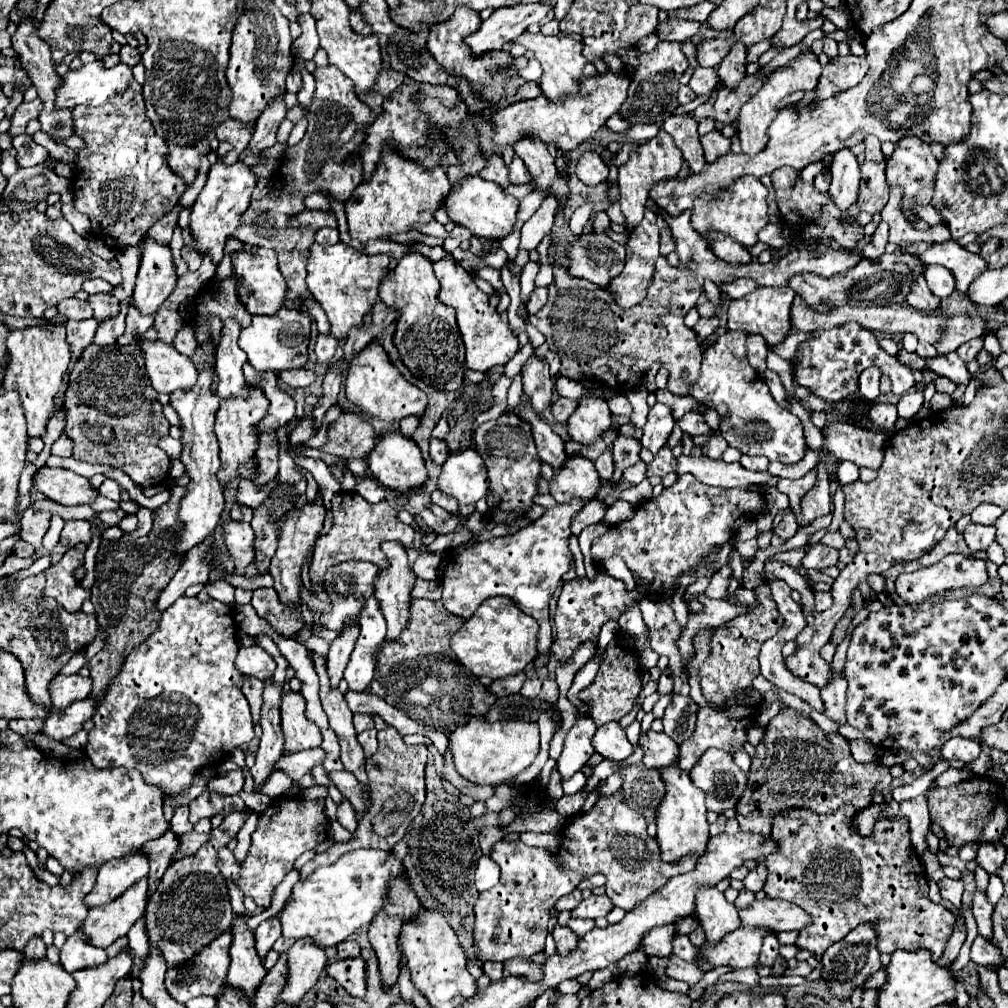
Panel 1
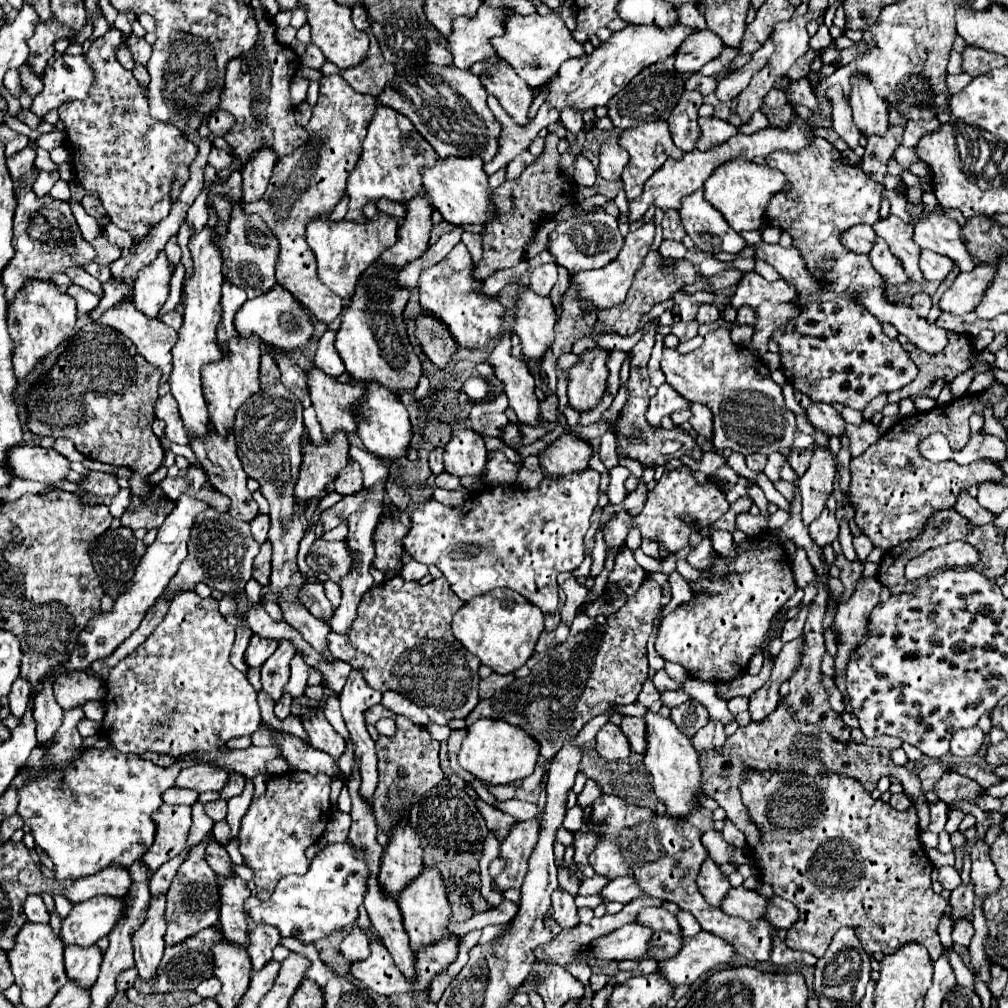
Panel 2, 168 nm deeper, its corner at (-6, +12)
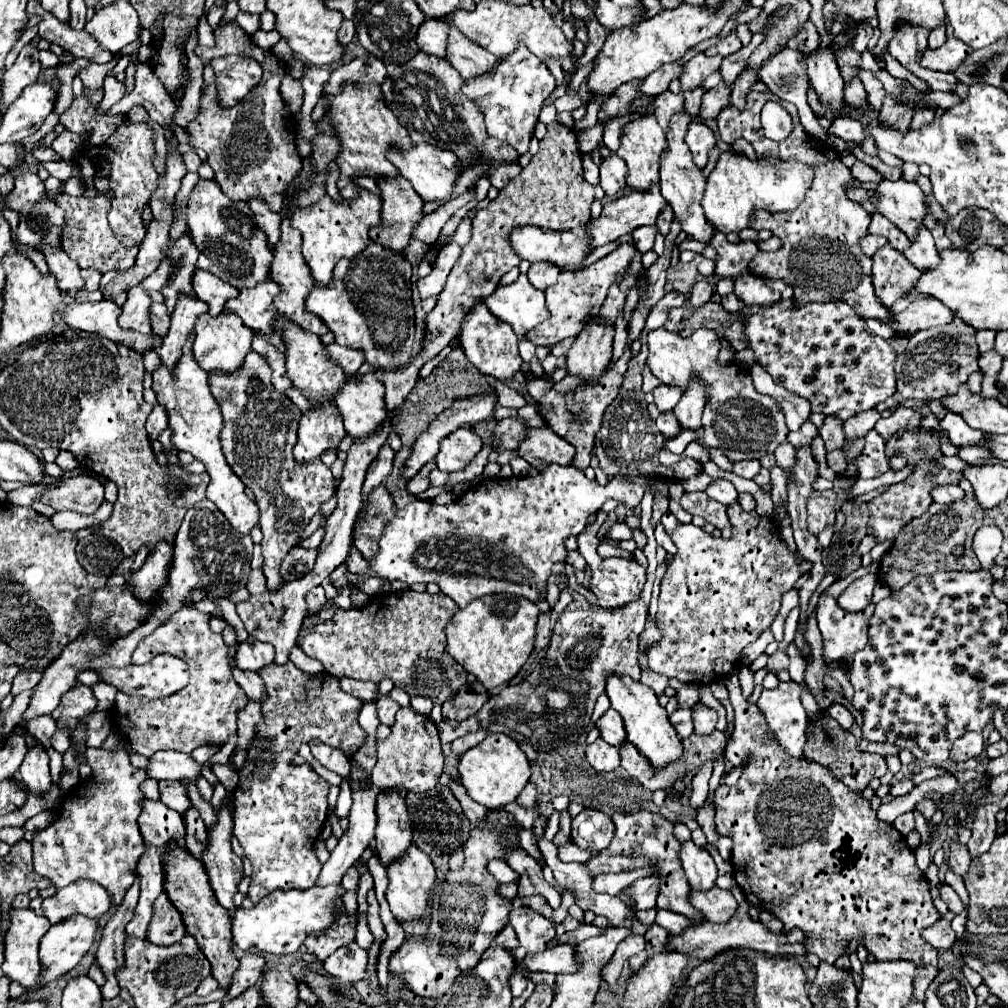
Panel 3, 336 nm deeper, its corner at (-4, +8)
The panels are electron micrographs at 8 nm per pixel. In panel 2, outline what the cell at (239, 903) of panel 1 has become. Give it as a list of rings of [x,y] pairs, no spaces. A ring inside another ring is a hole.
[[[208,840],[210,844],[206,846],[206,862],[208,866],[218,874],[218,876],[230,876],[232,874],[232,862],[222,844],[216,840]]]

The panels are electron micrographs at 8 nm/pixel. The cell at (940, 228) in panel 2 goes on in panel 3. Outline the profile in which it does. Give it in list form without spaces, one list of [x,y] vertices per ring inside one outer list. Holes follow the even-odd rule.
[[[882,180],[878,184],[880,202],[878,212],[896,224],[910,240],[916,240],[916,232],[924,228],[924,218],[930,212],[924,202],[924,192],[914,182]]]

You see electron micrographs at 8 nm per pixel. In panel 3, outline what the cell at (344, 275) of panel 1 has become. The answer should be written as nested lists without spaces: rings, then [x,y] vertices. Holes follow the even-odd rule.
[[[362,190],[360,198],[346,200],[342,204],[334,204],[328,196],[308,206],[304,210],[294,212],[292,226],[302,232],[302,254],[312,270],[312,278],[318,284],[330,284],[332,270],[338,260],[358,256],[370,244],[370,228],[380,224],[380,196]]]

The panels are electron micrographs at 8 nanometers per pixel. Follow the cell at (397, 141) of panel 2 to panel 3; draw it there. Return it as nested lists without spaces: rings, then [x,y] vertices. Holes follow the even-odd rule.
[[[344,84],[342,94],[338,96],[326,96],[330,106],[328,106],[328,116],[332,118],[340,138],[342,138],[342,152],[338,156],[338,168],[340,168],[340,180],[356,180],[360,176],[370,176],[374,180],[384,178],[384,176],[398,176],[396,166],[388,160],[388,152],[392,148],[396,150],[408,150],[412,146],[412,140],[408,138],[406,128],[398,122],[398,118],[392,114],[390,108],[386,108],[380,86],[378,84]]]

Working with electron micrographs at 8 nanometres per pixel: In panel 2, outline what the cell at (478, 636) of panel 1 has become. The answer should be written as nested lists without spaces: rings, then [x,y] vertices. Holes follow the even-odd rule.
[[[490,590],[466,602],[452,618],[454,638],[474,656],[480,664],[492,668],[496,674],[510,674],[526,664],[532,656],[536,640],[544,630],[544,614],[538,606],[530,604],[514,590]]]

